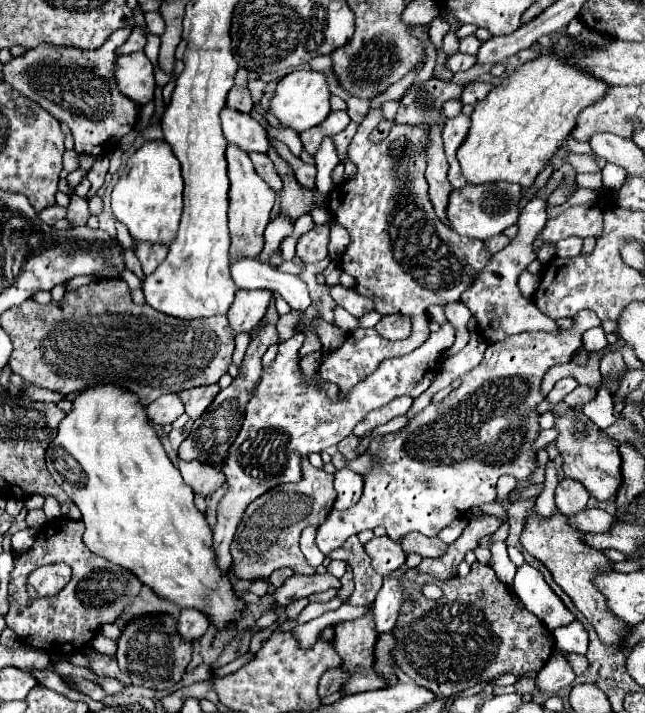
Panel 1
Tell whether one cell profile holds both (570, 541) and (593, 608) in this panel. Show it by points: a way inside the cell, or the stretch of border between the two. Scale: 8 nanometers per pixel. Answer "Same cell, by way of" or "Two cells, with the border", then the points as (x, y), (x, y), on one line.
Same cell, by way of (571, 587)

